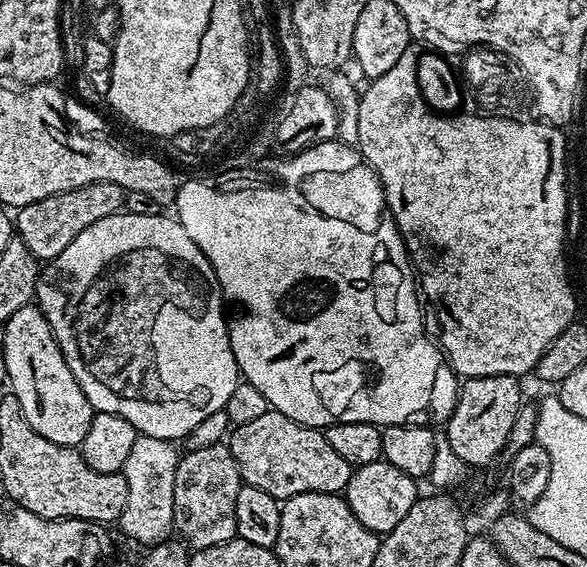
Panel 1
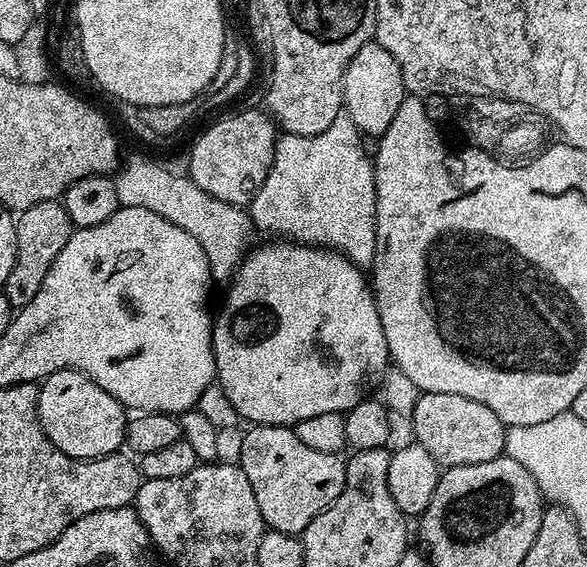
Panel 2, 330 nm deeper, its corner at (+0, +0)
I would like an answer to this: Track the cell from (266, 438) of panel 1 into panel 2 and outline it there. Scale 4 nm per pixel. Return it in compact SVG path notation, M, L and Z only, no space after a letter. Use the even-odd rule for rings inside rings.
M257 424L240 440L238 466L250 478L250 487L271 531L302 534L346 486L346 460L340 454L322 454L302 443L295 430L279 424Z

